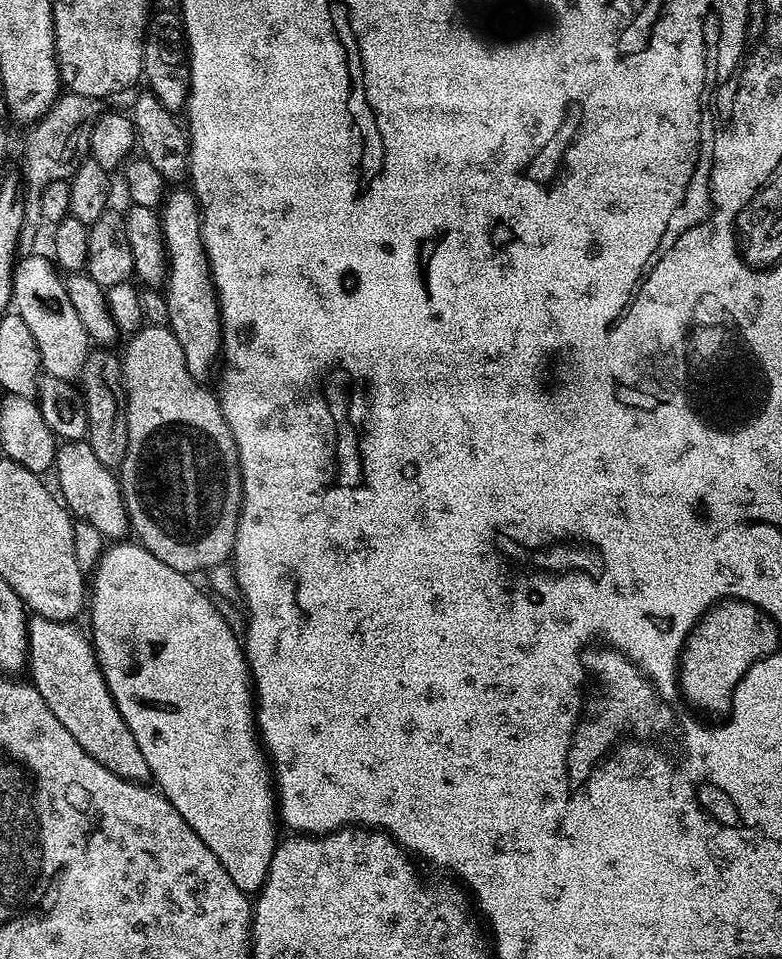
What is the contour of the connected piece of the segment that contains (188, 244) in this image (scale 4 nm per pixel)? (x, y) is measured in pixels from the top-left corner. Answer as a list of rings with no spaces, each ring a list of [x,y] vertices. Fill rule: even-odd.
[[[176,186],[171,189],[165,195],[162,207],[159,209],[159,218],[161,224],[161,230],[164,232],[164,246],[167,248],[167,277],[166,287],[168,286],[168,292],[166,291],[166,299],[168,301],[169,308],[169,322],[172,333],[178,338],[178,342],[182,342],[182,350],[186,354],[186,362],[188,363],[188,369],[190,374],[197,378],[204,378],[212,368],[212,363],[217,363],[218,357],[222,352],[222,333],[220,331],[220,302],[216,299],[216,288],[212,284],[212,274],[208,267],[208,255],[204,253],[204,239],[200,233],[200,205],[197,204],[195,196],[192,195],[191,191],[184,186]]]

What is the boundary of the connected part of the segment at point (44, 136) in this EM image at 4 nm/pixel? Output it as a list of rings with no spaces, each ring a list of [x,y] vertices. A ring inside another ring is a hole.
[[[65,91],[52,104],[51,110],[27,129],[24,136],[24,168],[28,171],[26,184],[26,208],[36,214],[40,210],[42,190],[55,180],[71,180],[78,166],[89,155],[88,133],[90,122],[102,111],[102,104],[94,97]]]

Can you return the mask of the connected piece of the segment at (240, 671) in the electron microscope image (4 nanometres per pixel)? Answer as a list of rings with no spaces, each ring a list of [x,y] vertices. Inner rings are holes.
[[[116,542],[111,545],[103,553],[100,561],[96,564],[96,569],[90,576],[90,612],[92,608],[92,632],[90,631],[90,639],[92,647],[96,650],[96,657],[100,663],[102,674],[106,678],[106,686],[110,690],[110,694],[114,698],[114,702],[118,706],[118,710],[122,714],[122,718],[126,722],[126,726],[130,726],[130,734],[134,734],[134,742],[138,742],[138,750],[142,750],[142,758],[146,758],[146,766],[150,773],[151,779],[154,781],[155,787],[163,792],[164,797],[172,803],[174,810],[178,810],[178,814],[182,814],[182,818],[186,818],[188,825],[196,831],[198,838],[202,838],[202,842],[206,842],[206,846],[210,846],[210,850],[214,854],[214,858],[218,858],[218,862],[222,862],[222,866],[226,870],[226,874],[230,874],[230,878],[234,881],[234,886],[238,886],[238,890],[249,894],[259,893],[260,888],[266,882],[268,871],[270,870],[270,862],[272,855],[278,843],[278,835],[276,836],[276,824],[278,828],[278,801],[274,795],[274,780],[270,775],[270,764],[266,759],[266,753],[261,745],[256,726],[256,718],[254,715],[254,681],[248,671],[248,658],[244,654],[242,640],[239,635],[232,633],[230,625],[224,621],[224,616],[196,589],[195,579],[189,578],[185,573],[174,570],[170,566],[166,566],[166,562],[158,562],[158,558],[154,558],[154,554],[150,554],[150,550],[146,550],[143,544],[139,542],[131,542],[132,544],[124,544],[128,542]]]

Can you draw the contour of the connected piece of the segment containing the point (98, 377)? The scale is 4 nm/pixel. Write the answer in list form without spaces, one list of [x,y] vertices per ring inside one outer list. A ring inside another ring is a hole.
[[[96,346],[91,349],[86,362],[80,367],[78,391],[82,397],[82,416],[86,421],[86,439],[90,450],[107,468],[119,469],[120,463],[126,458],[128,445],[128,422],[122,411],[122,400],[112,387],[117,387],[122,376],[122,360],[112,353],[108,346]]]

